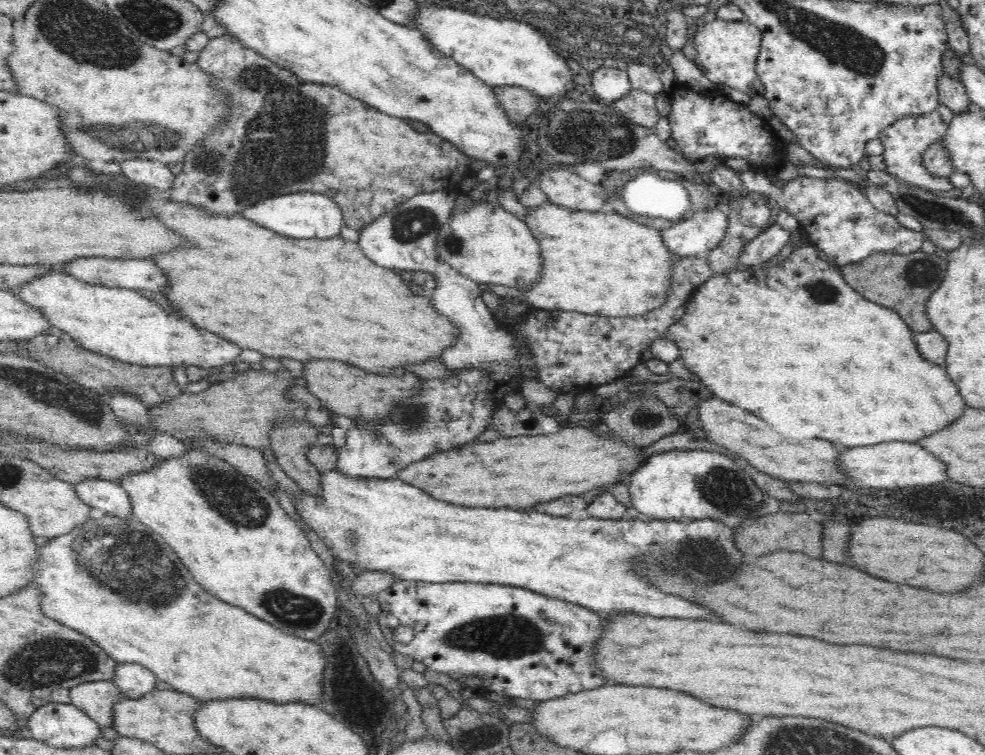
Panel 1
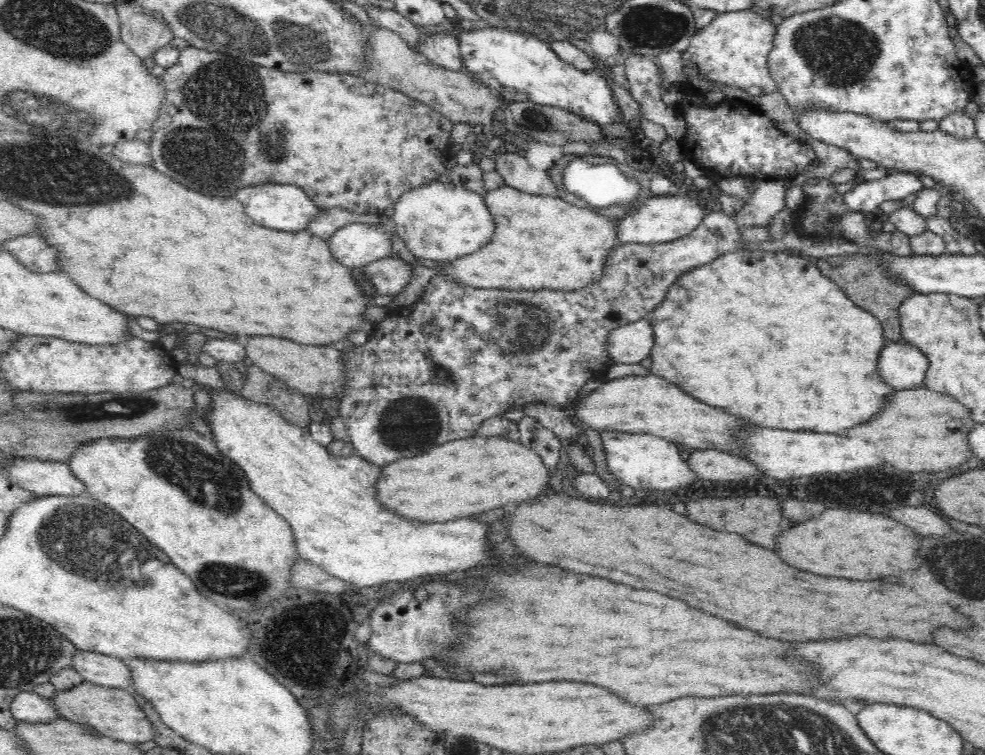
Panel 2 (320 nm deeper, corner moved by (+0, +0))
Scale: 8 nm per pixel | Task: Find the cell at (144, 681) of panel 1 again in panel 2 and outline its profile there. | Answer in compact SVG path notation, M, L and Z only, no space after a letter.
M76 648L74 655L72 668L82 675L83 680L128 691L143 711L146 700L132 688L131 672L124 661L80 648Z

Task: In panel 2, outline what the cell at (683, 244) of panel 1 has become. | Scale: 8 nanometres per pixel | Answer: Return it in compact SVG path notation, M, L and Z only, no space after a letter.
M652 195L634 210L628 212L624 218L616 223L618 242L638 243L642 245L658 245L670 242L676 238L686 237L704 219L704 210L696 200L682 198L682 196Z

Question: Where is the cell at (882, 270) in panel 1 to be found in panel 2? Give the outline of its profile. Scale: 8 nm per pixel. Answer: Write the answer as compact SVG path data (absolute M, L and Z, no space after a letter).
M851 254L844 256L829 256L813 259L816 266L821 270L822 275L826 275L826 278L835 282L844 294L856 305L861 307L862 310L868 311L874 315L874 317L880 320L882 326L882 335L887 341L900 341L901 324L898 320L898 310L900 309L901 302L904 302L906 298L912 296L915 292L910 289L908 285L900 285L898 282L894 282L893 278L890 278L886 270L878 266L877 262L874 262L873 258L866 257L866 254Z

